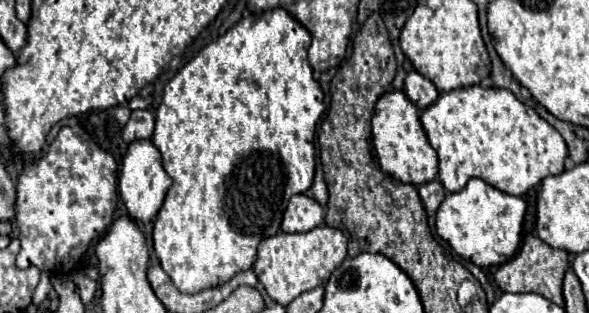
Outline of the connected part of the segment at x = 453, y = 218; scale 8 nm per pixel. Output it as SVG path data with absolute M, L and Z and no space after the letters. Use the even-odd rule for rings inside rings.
M470 179L462 191L452 193L442 201L436 217L436 231L460 257L472 261L474 265L502 265L512 259L520 247L524 213L526 201L522 197L508 195L482 179Z

